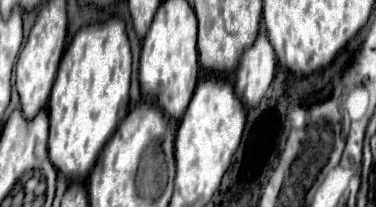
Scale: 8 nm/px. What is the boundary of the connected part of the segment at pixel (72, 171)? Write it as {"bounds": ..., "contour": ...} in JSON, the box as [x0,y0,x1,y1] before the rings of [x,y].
{"bounds":[48,17,130,179],"contour":[[[118,17],[84,25],[66,47],[48,99],[52,165],[70,179],[86,179],[98,153],[128,113],[130,89],[130,41],[126,25]]]}

